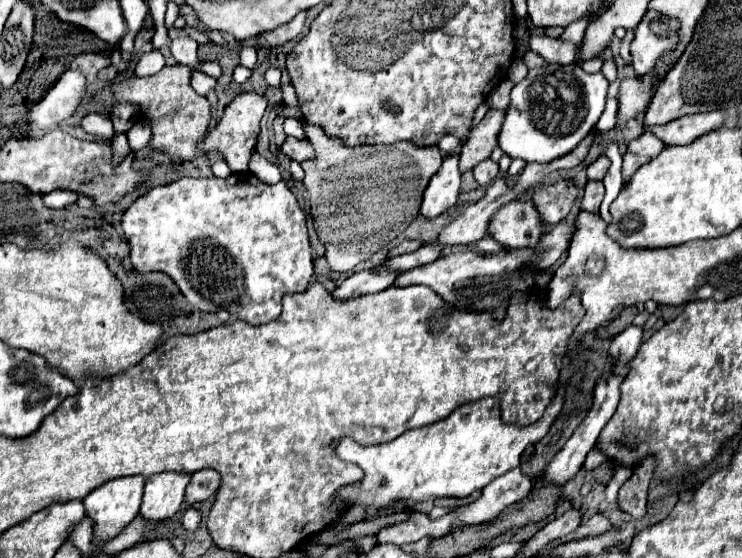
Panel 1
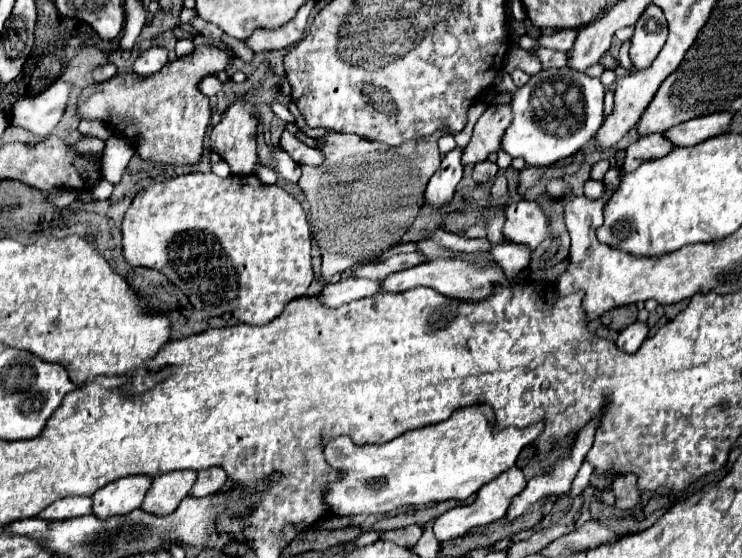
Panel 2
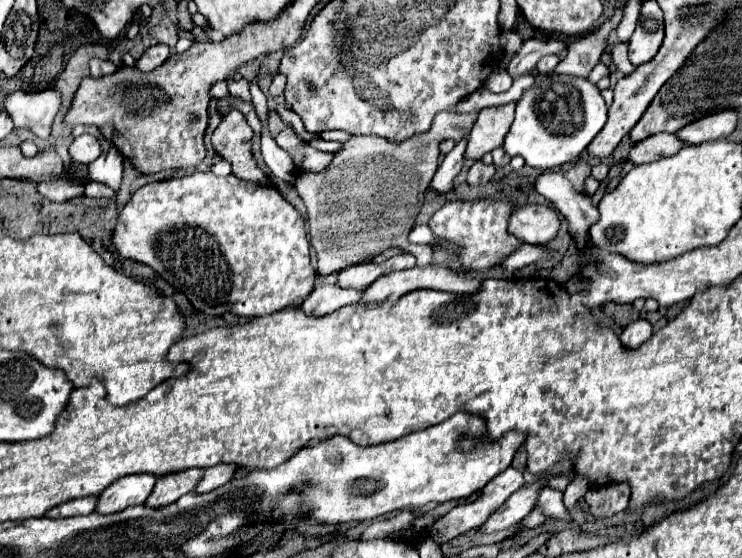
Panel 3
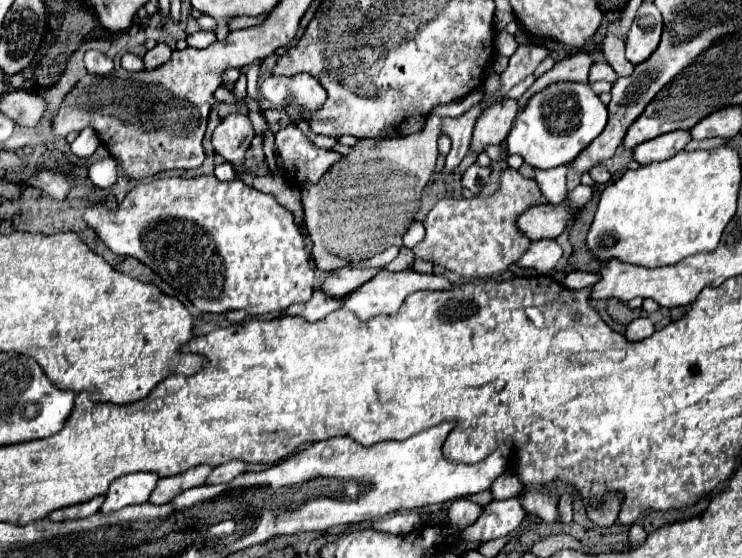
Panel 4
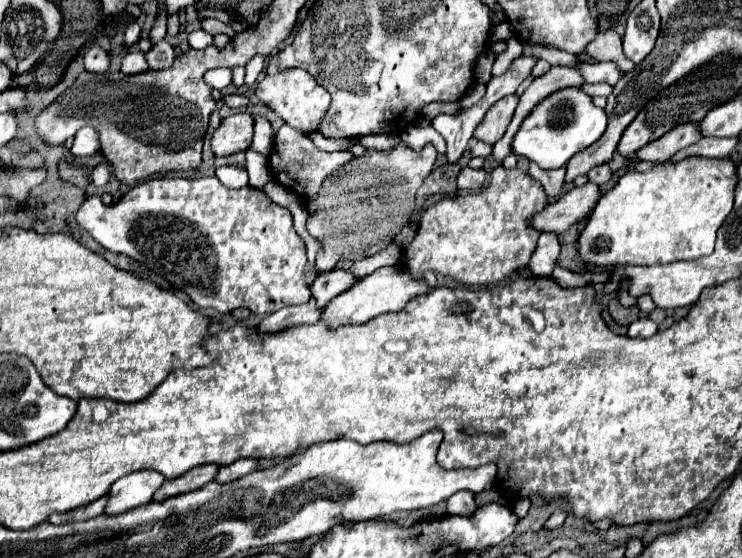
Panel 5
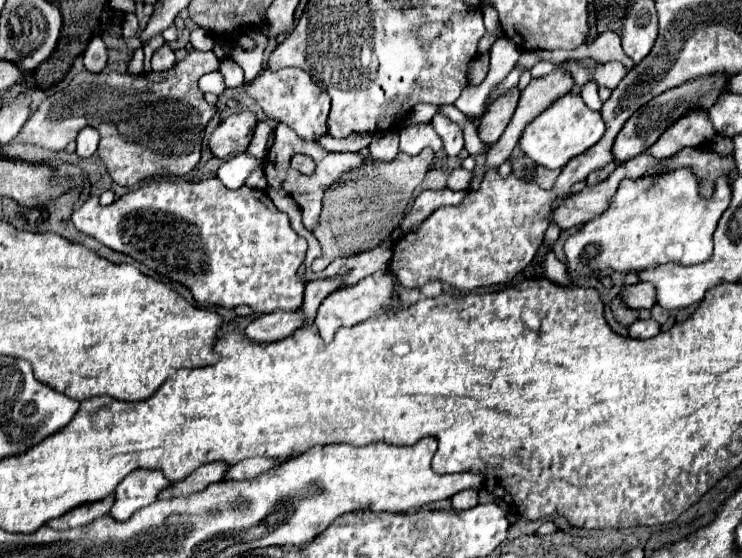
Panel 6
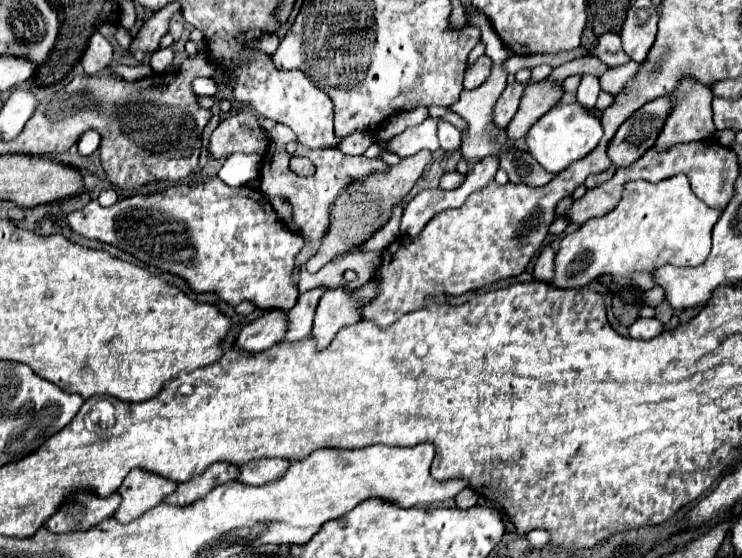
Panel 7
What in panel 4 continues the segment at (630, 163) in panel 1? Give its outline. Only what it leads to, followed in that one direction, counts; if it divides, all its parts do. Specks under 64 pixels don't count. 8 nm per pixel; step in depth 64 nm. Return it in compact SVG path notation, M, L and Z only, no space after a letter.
M686 130L668 132L664 136L658 136L654 140L648 140L644 144L638 144L634 148L634 160L638 164L662 162L662 160L668 160L670 156L678 154L680 150L684 150L688 142L690 142L690 134Z

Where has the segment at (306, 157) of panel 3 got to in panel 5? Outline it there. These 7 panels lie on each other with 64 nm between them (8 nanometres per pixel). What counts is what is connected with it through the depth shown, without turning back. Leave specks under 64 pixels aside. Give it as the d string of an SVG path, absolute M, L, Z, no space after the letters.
M284 124L276 132L274 150L270 154L270 164L272 164L274 178L282 186L294 190L296 194L302 194L306 198L306 202L312 202L312 198L320 190L320 186L322 186L322 182L324 182L326 176L330 176L334 170L338 170L340 166L344 166L350 160L352 160L352 154L350 152L322 152L322 150L318 150L314 146L314 142L306 134L296 132L288 124Z

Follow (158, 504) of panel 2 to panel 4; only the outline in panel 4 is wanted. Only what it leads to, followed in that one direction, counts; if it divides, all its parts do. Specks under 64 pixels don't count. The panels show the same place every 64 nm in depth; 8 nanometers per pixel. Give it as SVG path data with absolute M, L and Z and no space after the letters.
M204 464L204 466L196 466L196 468L190 468L188 472L180 472L176 476L166 476L166 478L160 478L154 492L150 494L150 502L152 504L166 504L170 502L174 496L182 494L184 490L190 490L190 488L196 488L196 486L202 486L206 482L210 474L210 468Z

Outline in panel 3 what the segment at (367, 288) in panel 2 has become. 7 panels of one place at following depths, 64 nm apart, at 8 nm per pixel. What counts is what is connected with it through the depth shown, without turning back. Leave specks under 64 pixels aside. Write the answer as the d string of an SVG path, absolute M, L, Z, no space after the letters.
M326 284L326 286L318 286L310 292L310 296L304 300L302 308L308 314L314 316L326 316L346 304L358 302L360 300L360 292L364 292L364 288L342 288L340 284Z

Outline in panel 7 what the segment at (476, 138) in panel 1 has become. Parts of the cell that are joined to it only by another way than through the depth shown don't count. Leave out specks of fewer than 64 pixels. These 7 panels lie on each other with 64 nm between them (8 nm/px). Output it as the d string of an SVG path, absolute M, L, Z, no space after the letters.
M514 82L514 84L508 84L506 90L500 94L496 108L494 108L494 124L498 128L506 128L510 124L512 116L518 110L518 102L522 98L522 92L524 92L524 84Z

